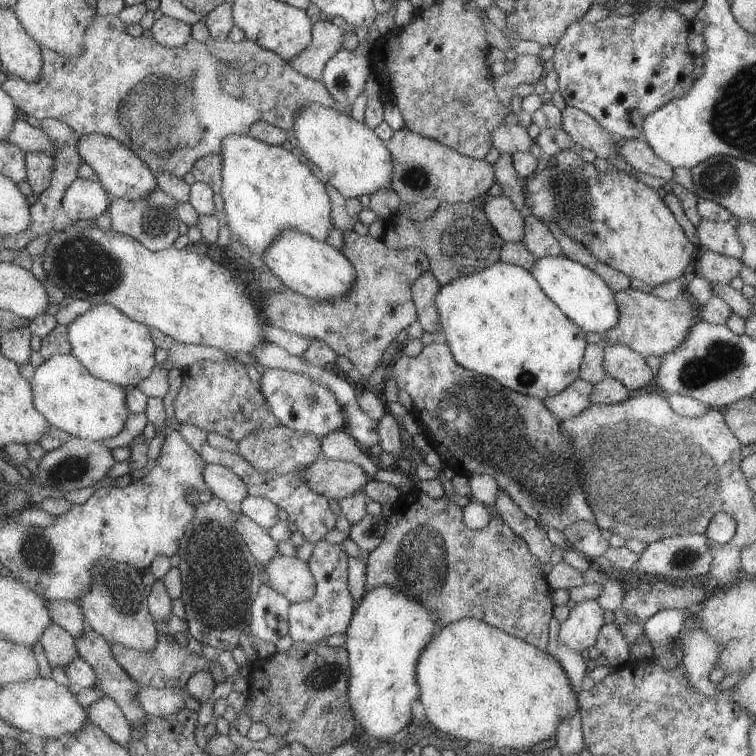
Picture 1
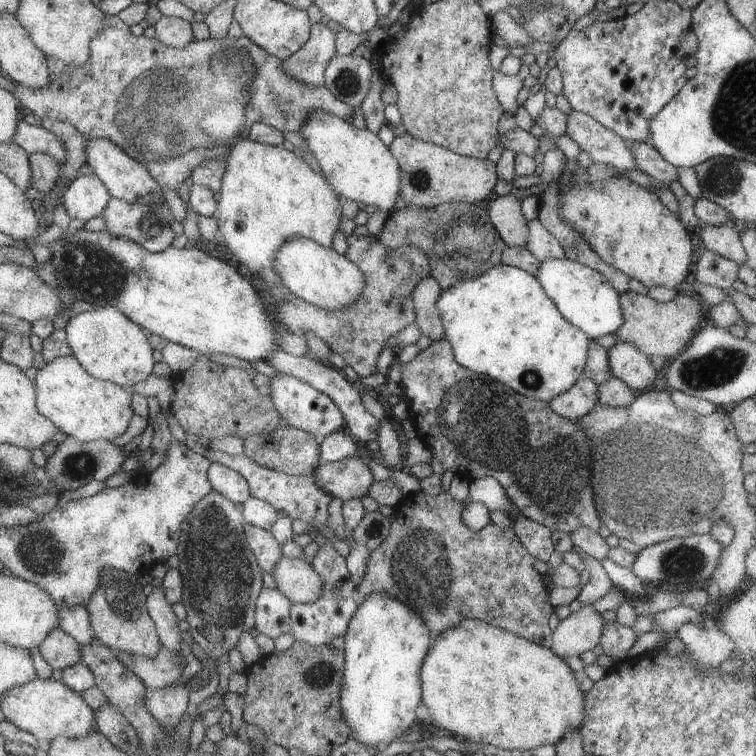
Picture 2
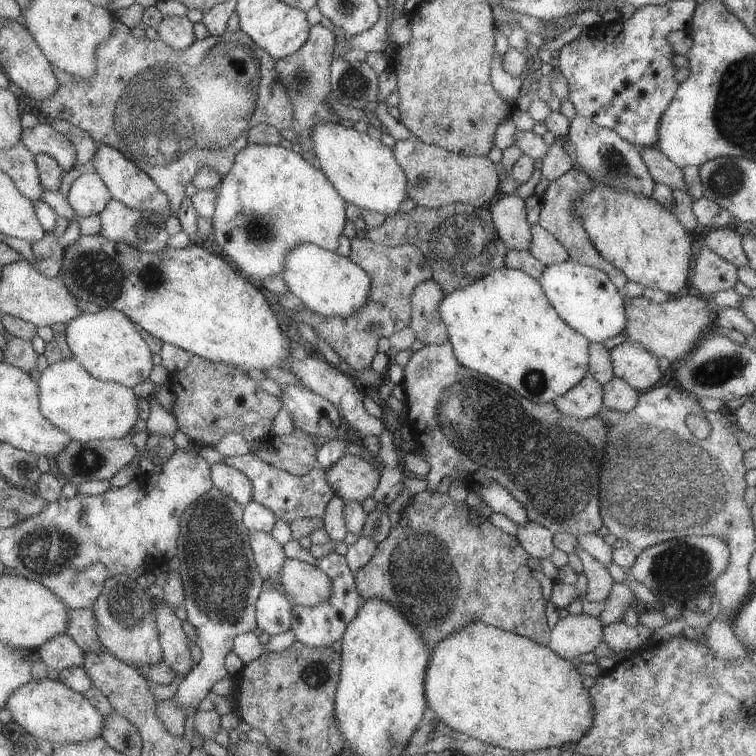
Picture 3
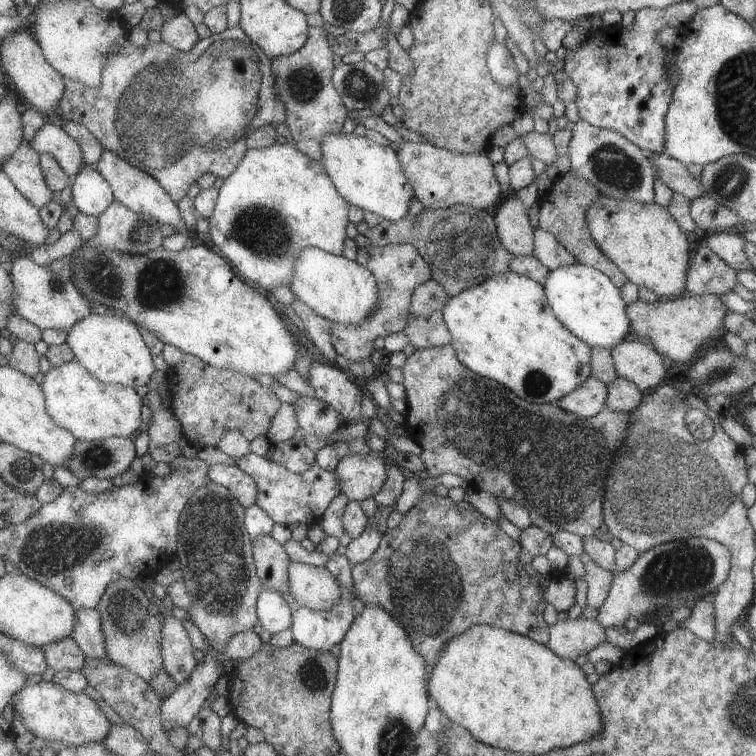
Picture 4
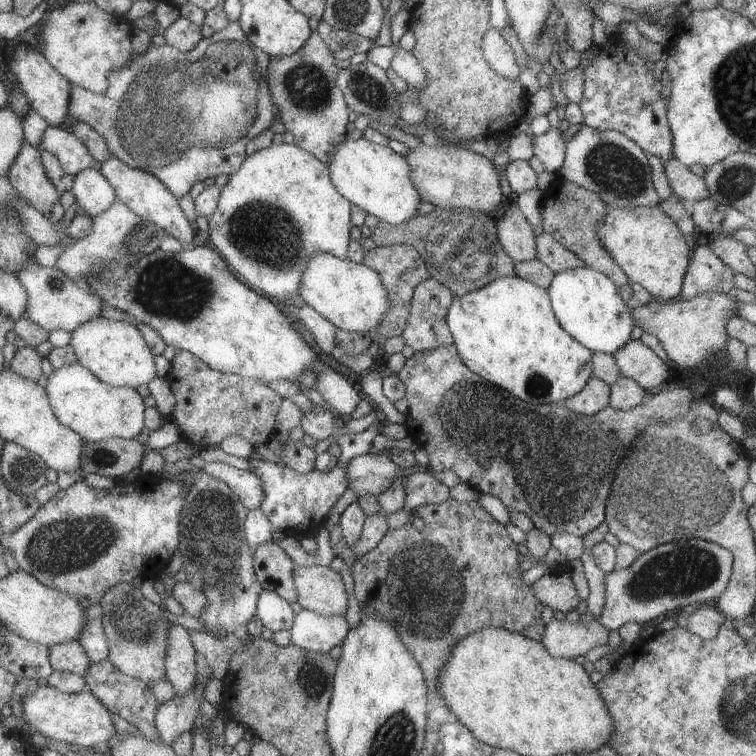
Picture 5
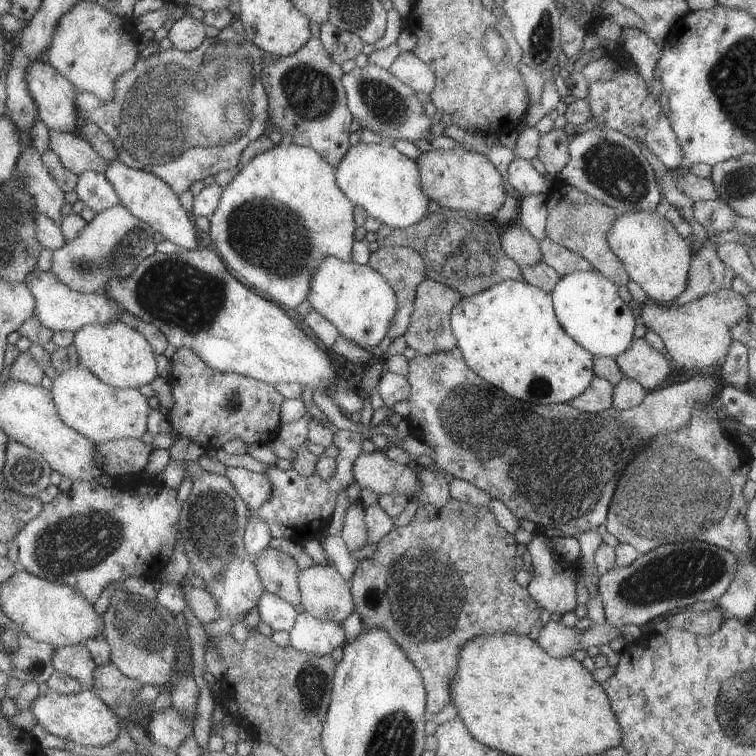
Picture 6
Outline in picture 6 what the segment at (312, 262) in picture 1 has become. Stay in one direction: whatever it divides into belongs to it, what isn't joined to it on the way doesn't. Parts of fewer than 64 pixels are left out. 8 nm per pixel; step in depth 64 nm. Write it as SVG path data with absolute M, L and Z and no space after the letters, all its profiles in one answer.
M331 256L323 258L311 274L306 300L312 310L322 314L337 328L339 335L368 351L386 336L397 310L395 294L381 274L367 265L343 262Z

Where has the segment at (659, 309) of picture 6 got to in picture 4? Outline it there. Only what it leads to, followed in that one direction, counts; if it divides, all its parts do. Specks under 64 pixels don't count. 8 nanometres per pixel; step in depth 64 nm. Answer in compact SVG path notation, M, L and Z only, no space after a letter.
M712 294L702 295L682 295L674 299L661 299L657 302L643 302L637 299L631 304L625 306L627 318L629 319L629 330L632 330L637 336L637 339L649 343L659 356L669 358L672 364L678 364L683 367L691 364L701 350L707 345L715 341L721 341L721 338L726 331L723 326L723 317L726 315L726 308L721 304L721 300Z

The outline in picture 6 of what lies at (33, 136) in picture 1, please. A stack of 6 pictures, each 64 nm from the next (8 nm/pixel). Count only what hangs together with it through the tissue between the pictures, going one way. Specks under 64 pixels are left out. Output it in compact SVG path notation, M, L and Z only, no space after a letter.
M49 130L48 146L61 161L61 166L71 174L81 174L85 171L105 172L108 162L105 162L84 138L75 136L73 132Z

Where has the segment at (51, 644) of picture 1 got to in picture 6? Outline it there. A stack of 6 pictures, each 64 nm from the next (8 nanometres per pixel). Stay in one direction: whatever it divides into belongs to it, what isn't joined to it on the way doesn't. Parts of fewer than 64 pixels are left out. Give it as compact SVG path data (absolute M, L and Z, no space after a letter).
M83 644L53 647L51 664L53 664L55 671L75 678L81 684L83 690L91 688L95 665Z

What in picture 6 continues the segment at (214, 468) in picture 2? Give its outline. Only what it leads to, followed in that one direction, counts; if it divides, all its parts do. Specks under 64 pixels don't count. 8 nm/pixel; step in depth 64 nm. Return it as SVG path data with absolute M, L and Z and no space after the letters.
M221 466L220 474L231 482L231 486L250 511L257 510L271 494L271 484L269 480L265 480L263 473L248 471L241 467Z

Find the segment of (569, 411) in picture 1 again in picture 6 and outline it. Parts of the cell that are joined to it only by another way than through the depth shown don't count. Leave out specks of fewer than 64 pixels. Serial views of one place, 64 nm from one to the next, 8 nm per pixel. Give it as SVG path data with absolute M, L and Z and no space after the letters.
M594 376L589 382L589 386L575 398L567 402L570 407L578 411L595 414L612 407L611 396L613 385L604 378Z

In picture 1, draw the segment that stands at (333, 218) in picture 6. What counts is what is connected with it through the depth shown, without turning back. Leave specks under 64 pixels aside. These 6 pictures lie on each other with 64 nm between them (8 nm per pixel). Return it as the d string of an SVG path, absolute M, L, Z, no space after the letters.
M248 135L225 138L220 143L219 156L222 161L222 186L219 194L223 200L223 222L231 233L231 241L240 243L243 249L263 261L264 253L285 230L298 231L320 242L326 240L333 227L331 202L326 187L297 156L293 156L280 145L269 145Z

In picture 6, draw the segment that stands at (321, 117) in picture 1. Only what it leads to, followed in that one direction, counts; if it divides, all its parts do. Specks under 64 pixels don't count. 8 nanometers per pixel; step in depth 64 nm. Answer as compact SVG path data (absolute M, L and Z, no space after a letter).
M357 142L348 146L335 168L335 182L343 196L355 206L363 208L368 216L395 229L417 224L427 216L427 196L421 192L419 170L413 159L400 154L394 147L379 143Z

